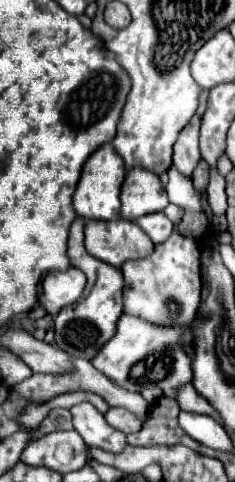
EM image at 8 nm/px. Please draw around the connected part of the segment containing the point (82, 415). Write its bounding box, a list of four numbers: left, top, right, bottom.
[69,401,127,453]

